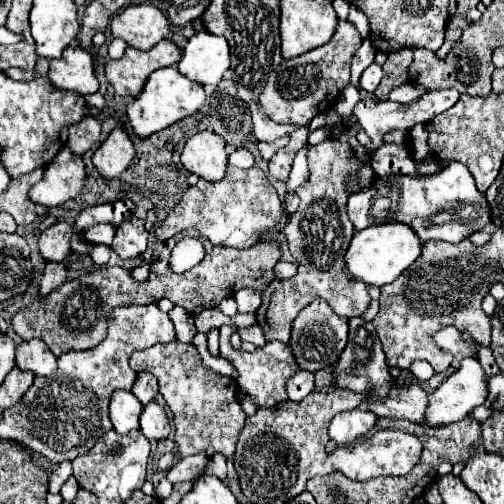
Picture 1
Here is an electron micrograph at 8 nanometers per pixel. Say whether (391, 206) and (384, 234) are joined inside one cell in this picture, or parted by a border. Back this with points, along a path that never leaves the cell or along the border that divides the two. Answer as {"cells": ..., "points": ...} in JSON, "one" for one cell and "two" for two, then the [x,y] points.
{"cells":"two","points":[[355,231],[365,230],[368,226],[385,224],[391,221],[400,222],[400,224],[410,226],[416,232],[417,237],[420,238],[422,244]]}

